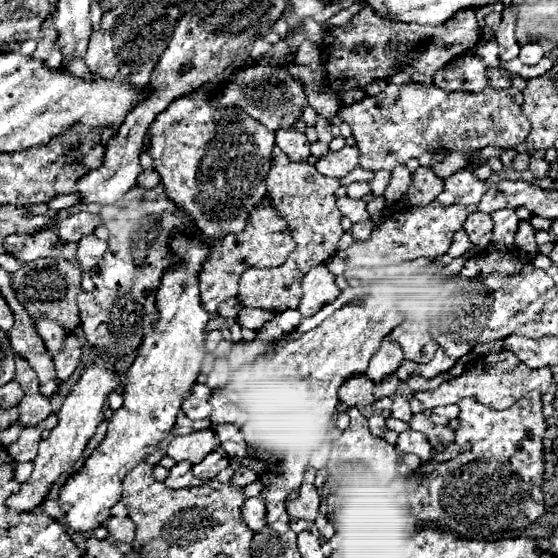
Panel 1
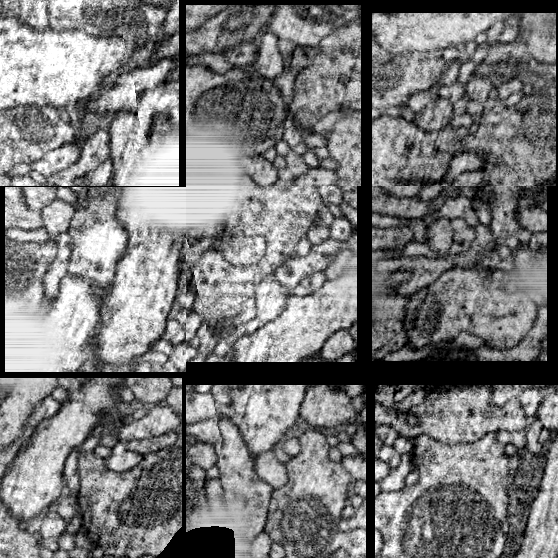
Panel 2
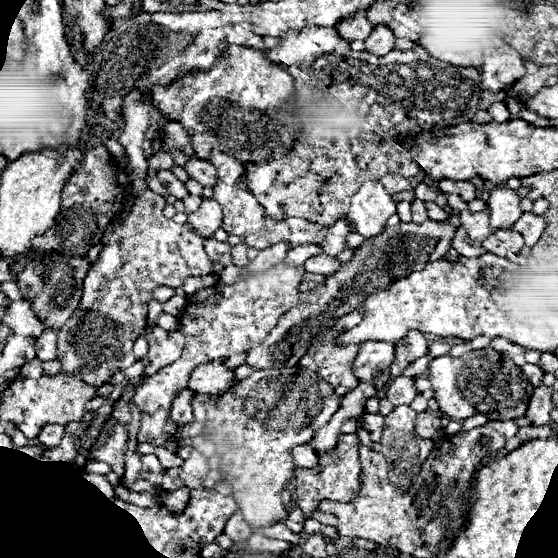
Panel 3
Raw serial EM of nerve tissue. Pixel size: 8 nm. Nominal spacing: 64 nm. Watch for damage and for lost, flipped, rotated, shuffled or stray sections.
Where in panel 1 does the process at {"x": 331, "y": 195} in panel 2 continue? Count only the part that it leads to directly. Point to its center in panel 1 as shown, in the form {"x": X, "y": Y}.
{"x": 358, "y": 190}

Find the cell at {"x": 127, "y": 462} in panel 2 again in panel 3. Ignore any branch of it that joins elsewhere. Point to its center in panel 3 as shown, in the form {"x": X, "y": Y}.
{"x": 530, "y": 224}

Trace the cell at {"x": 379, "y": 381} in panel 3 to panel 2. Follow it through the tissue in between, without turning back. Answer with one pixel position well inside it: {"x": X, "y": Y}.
{"x": 340, "y": 344}

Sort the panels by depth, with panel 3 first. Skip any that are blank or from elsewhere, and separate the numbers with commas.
3, 1, 2

